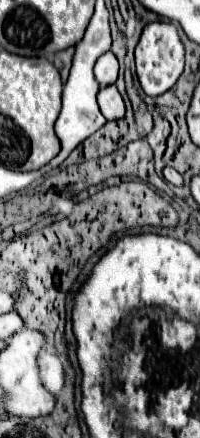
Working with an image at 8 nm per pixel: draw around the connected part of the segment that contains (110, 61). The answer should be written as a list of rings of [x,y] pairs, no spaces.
[[[105,52],[99,56],[97,64],[95,64],[95,78],[99,82],[99,86],[109,86],[115,84],[117,80],[117,70],[119,70],[119,62],[115,58],[113,52]]]

